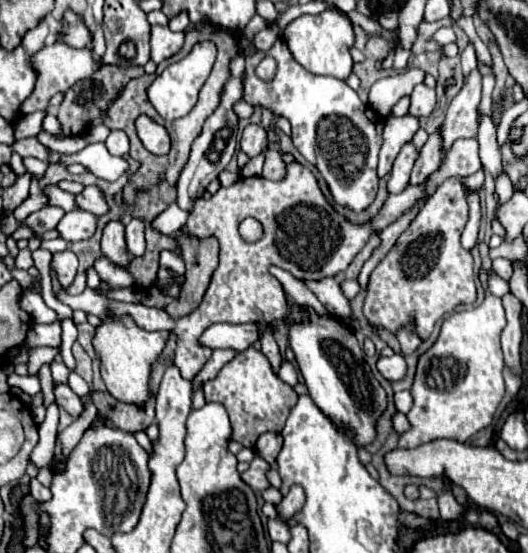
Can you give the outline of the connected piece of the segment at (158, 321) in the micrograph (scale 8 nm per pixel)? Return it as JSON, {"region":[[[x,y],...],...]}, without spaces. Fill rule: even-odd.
{"region":[[[462,138],[458,142],[454,142],[454,146],[450,148],[450,154],[446,154],[446,160],[444,164],[422,184],[422,186],[408,186],[404,192],[400,194],[390,194],[380,210],[380,214],[366,226],[354,226],[350,222],[344,220],[344,216],[340,216],[338,212],[334,212],[334,208],[330,206],[330,202],[322,196],[322,192],[318,190],[318,184],[316,184],[316,178],[312,176],[312,172],[308,168],[304,168],[302,164],[298,162],[292,162],[286,166],[286,176],[282,180],[266,180],[266,178],[260,178],[260,176],[252,176],[252,178],[242,178],[238,182],[234,182],[232,186],[228,188],[220,188],[214,196],[210,196],[208,200],[206,198],[200,198],[196,204],[194,204],[194,212],[190,214],[188,222],[176,230],[170,238],[172,240],[180,240],[182,234],[188,234],[192,238],[210,238],[210,236],[216,236],[218,238],[218,244],[220,244],[220,264],[218,268],[214,270],[212,274],[212,282],[204,294],[204,300],[202,304],[188,316],[180,318],[180,320],[172,320],[166,312],[158,308],[148,308],[144,304],[124,304],[124,302],[116,302],[116,300],[106,300],[102,296],[98,296],[92,288],[86,288],[84,294],[78,294],[78,296],[70,296],[62,290],[62,286],[58,284],[54,272],[52,272],[52,278],[54,278],[54,294],[58,300],[62,300],[64,304],[68,304],[72,310],[84,310],[84,312],[90,312],[90,314],[96,314],[98,318],[106,318],[106,316],[122,316],[122,314],[130,314],[134,318],[134,322],[144,328],[144,330],[172,330],[176,332],[178,336],[178,348],[176,348],[176,356],[174,356],[174,366],[180,370],[182,378],[184,380],[192,380],[194,374],[198,374],[198,370],[206,364],[206,360],[210,358],[212,350],[206,350],[202,346],[198,346],[198,338],[200,334],[214,322],[234,322],[234,324],[246,324],[246,322],[272,322],[276,318],[282,318],[284,312],[286,312],[286,298],[284,298],[284,290],[280,286],[280,282],[270,276],[268,272],[268,266],[270,264],[276,264],[284,270],[290,270],[296,278],[300,280],[318,280],[318,278],[324,278],[324,276],[336,276],[340,270],[346,270],[348,264],[352,262],[352,258],[362,250],[362,246],[366,244],[370,232],[380,232],[384,230],[390,222],[394,222],[404,210],[408,210],[416,200],[420,200],[422,196],[430,196],[436,186],[440,186],[446,178],[450,176],[456,176],[456,178],[466,178],[474,172],[478,172],[482,168],[480,164],[480,158],[478,158],[478,142],[476,138]],[[246,216],[254,216],[256,220],[262,222],[264,226],[264,236],[258,240],[258,242],[244,242],[238,234],[238,224],[246,218]]]}

